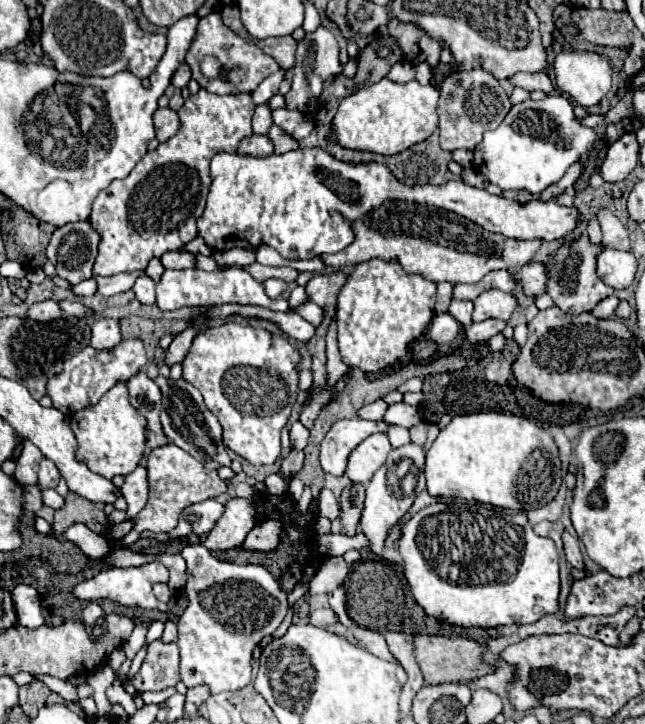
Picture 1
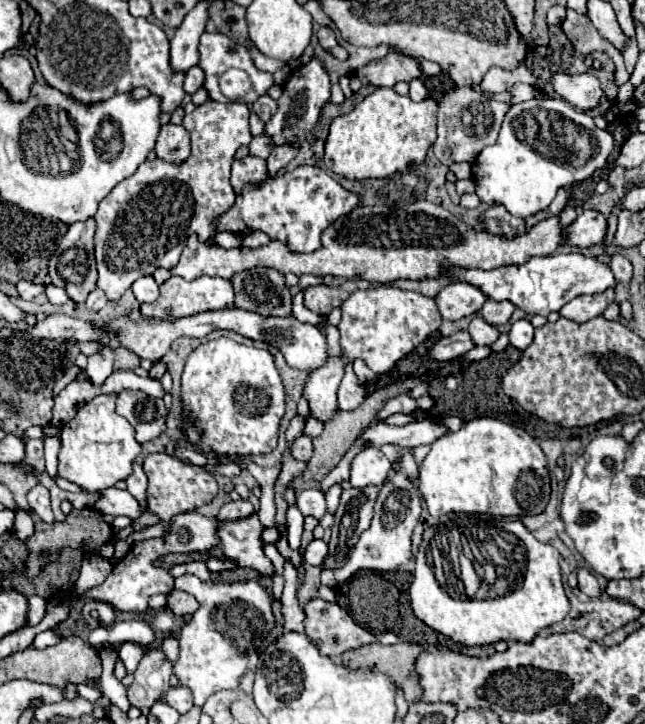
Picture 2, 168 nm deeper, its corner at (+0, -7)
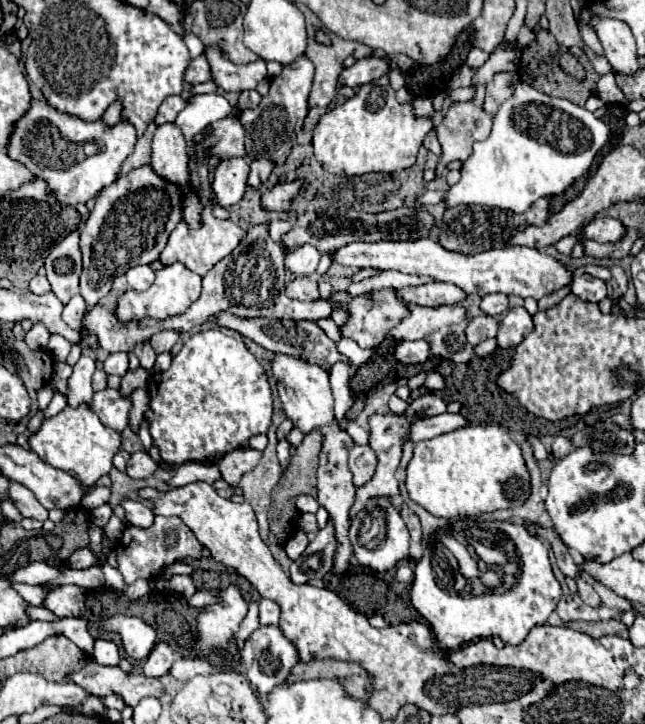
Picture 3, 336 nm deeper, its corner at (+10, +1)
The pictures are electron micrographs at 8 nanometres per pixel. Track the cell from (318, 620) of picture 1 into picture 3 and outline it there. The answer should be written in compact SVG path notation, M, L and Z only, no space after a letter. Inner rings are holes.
M260 600L260 624L278 624L280 606L274 600Z

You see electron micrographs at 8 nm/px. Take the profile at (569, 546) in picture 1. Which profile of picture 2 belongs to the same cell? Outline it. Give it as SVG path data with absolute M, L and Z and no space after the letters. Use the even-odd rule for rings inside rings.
M578 568L578 588L590 598L598 598L602 594L598 580L586 568Z

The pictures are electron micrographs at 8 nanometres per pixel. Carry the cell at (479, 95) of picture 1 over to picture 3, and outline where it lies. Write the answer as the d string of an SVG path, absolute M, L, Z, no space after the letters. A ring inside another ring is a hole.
M462 102L448 108L442 124L438 126L438 140L442 144L442 158L438 170L446 168L452 160L466 160L472 154L476 140L486 140L492 130L492 116L474 102Z

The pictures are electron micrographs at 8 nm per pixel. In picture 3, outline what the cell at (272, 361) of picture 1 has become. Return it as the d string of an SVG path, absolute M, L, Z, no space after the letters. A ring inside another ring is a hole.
M216 328L194 334L174 356L172 366L166 372L150 374L148 396L150 408L144 414L144 420L150 424L152 444L158 446L162 460L172 464L214 464L218 454L224 456L236 448L244 448L252 436L266 432L272 420L272 392L264 368L248 352L242 340L226 336Z

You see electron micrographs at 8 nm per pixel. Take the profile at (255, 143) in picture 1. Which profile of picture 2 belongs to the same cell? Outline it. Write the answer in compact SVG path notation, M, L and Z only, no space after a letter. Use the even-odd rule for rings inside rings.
M246 156L246 158L236 160L232 164L230 182L234 186L234 192L240 192L246 182L260 182L266 178L268 178L268 172L266 172L266 160L264 158Z

